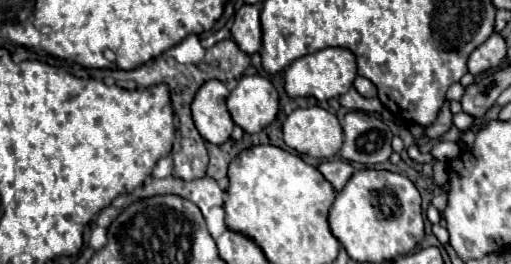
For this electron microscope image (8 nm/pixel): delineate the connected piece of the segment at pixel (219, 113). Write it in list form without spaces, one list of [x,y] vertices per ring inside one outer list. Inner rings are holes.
[[[211,79],[203,83],[203,87],[199,87],[191,103],[195,127],[209,143],[215,143],[215,145],[225,143],[231,137],[231,131],[235,127],[225,105],[227,95],[229,95],[229,89],[225,87],[225,83]]]

